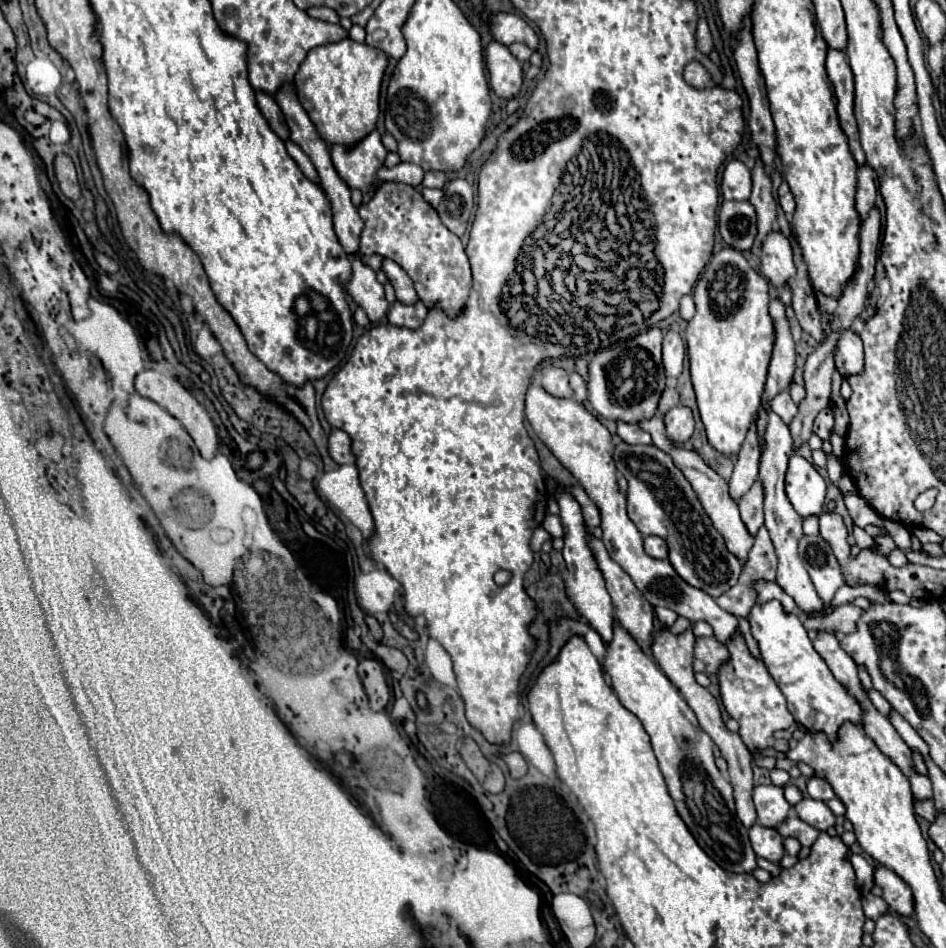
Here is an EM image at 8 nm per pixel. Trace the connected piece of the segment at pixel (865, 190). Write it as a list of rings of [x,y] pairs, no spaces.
[[[860,167],[858,169],[858,193],[856,193],[856,211],[860,217],[860,223],[868,217],[870,209],[874,207],[876,199],[876,183],[874,183],[874,171],[872,167]]]

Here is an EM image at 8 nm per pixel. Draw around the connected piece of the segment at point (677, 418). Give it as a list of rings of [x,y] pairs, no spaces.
[[[678,405],[664,415],[664,425],[666,425],[666,437],[672,443],[682,445],[692,437],[692,431],[694,431],[692,411],[684,405]]]

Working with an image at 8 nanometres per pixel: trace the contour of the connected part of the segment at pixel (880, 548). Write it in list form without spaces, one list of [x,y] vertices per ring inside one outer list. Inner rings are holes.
[[[876,535],[876,537],[874,537],[874,549],[876,549],[880,555],[888,557],[888,555],[896,549],[896,545],[894,545],[892,537],[888,537],[888,535]]]

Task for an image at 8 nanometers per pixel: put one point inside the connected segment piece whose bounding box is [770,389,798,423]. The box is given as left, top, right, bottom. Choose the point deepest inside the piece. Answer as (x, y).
(783, 405)

